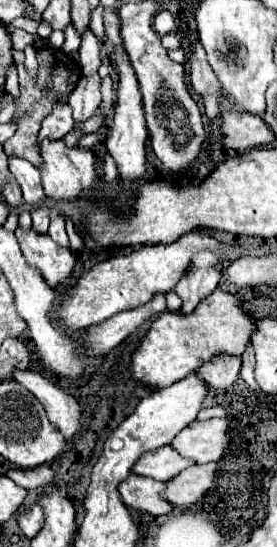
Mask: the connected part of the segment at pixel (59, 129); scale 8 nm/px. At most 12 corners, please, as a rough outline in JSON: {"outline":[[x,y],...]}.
{"outline":[[56,104],[42,120],[42,140],[62,140],[74,126],[68,104]]}

